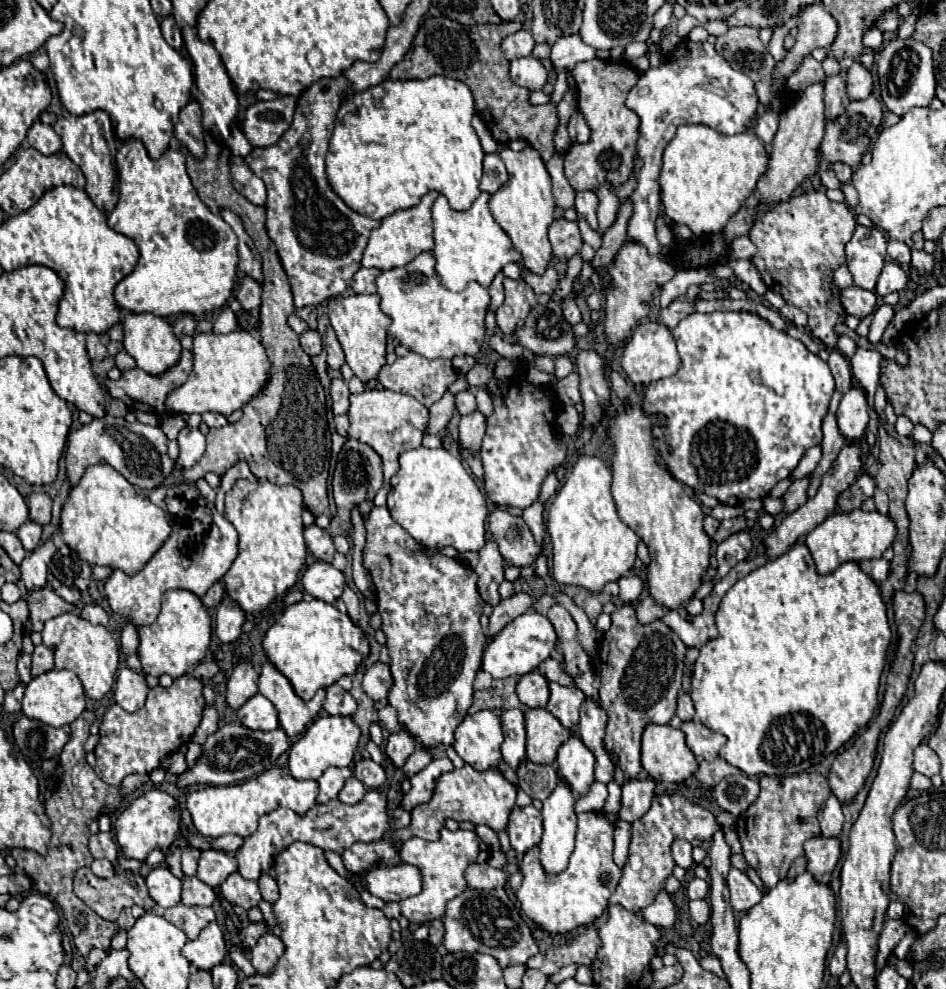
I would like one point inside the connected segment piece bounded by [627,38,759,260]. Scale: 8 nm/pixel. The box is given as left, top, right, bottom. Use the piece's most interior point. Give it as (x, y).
(694, 85)

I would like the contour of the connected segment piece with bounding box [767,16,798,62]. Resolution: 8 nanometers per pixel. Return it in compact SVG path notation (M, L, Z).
M793 16L793 18L790 18L785 23L785 26L779 26L779 28L773 30L773 38L771 38L771 42L767 44L767 50L769 50L769 54L771 54L777 62L781 62L781 60L787 56L787 48L784 46L785 33L788 33L792 27L796 27L797 23L798 17Z

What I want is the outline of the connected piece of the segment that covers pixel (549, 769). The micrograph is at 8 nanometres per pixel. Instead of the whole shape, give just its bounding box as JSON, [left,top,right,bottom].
[517,760,559,800]

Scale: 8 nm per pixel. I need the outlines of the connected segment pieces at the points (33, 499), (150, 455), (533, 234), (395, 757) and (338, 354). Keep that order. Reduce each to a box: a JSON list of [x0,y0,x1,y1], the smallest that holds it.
[[27,494,51,526],[65,416,175,490],[489,144,555,274],[385,728,419,768],[325,326,345,370]]

